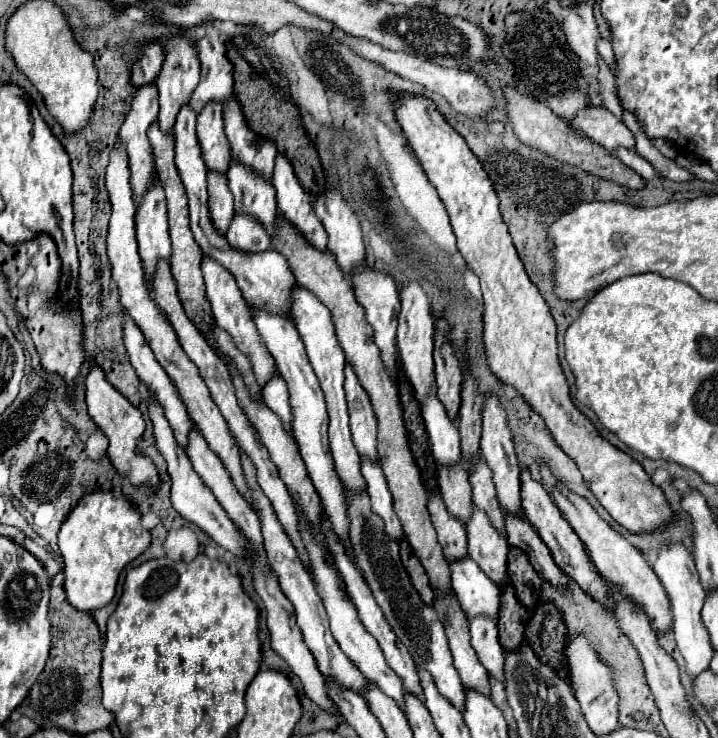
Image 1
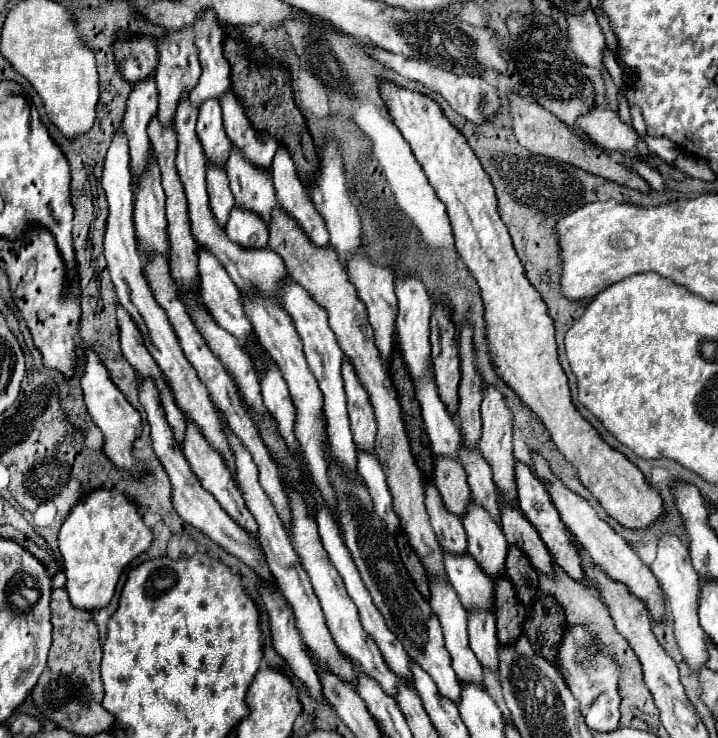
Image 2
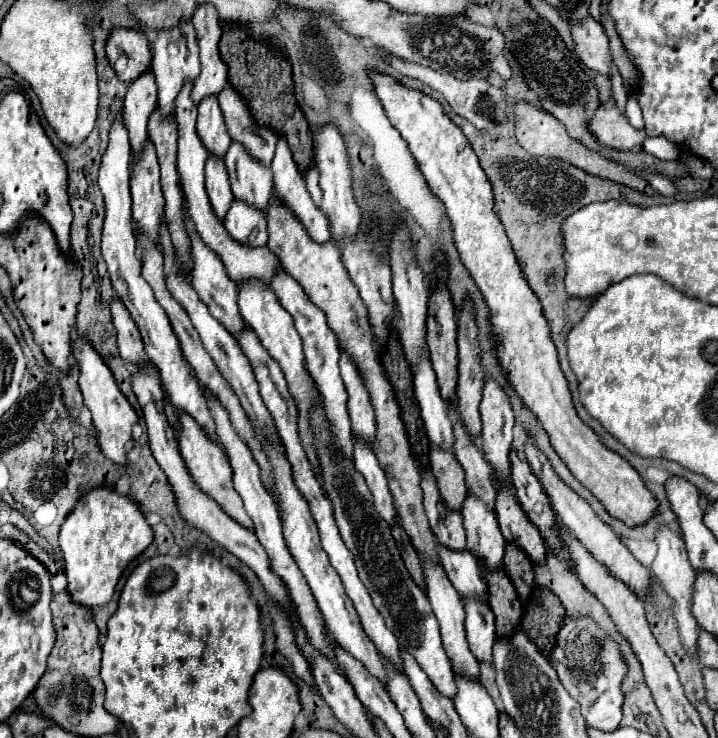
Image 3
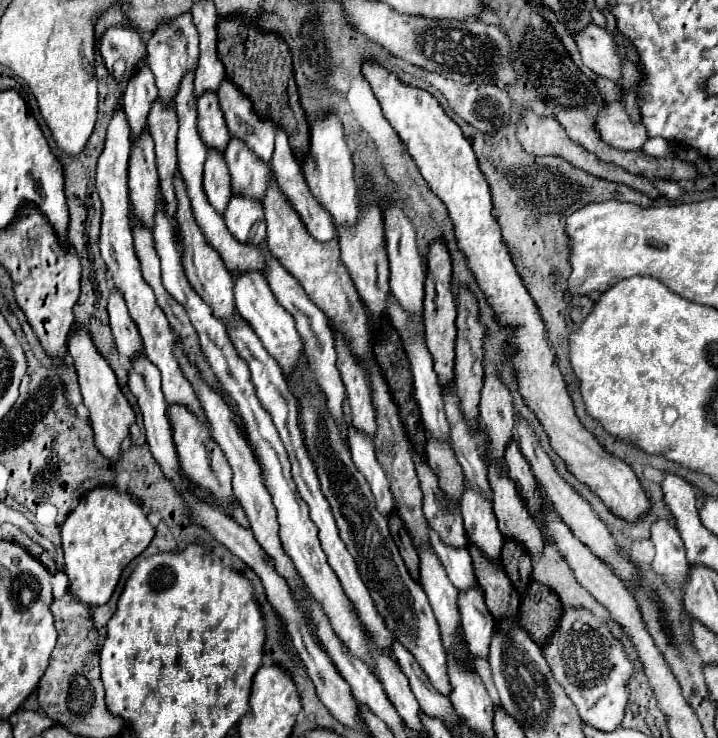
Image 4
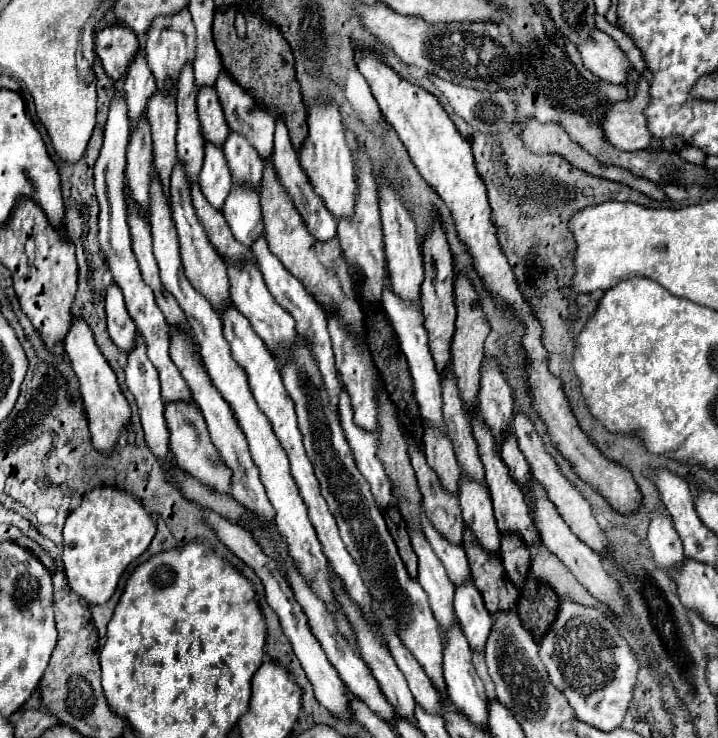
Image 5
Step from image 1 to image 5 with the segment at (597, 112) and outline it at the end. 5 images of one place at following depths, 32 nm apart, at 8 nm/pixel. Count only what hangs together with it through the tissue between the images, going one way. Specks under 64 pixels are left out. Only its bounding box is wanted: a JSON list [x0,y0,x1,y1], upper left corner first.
[602,80,656,152]

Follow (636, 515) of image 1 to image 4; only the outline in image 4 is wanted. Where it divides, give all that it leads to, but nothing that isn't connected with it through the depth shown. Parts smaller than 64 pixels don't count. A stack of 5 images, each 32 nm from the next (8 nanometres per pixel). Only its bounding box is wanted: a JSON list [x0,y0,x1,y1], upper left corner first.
[362,60,650,520]

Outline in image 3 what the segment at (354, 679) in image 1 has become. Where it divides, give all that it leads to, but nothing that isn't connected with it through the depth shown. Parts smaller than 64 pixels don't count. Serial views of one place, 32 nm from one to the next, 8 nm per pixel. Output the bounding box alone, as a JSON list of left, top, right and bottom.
[204,390,334,660]

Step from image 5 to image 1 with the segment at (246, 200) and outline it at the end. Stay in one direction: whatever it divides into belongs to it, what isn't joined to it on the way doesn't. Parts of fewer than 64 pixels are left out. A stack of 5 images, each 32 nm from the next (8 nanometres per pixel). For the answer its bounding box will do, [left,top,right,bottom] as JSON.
[226,212,270,252]

